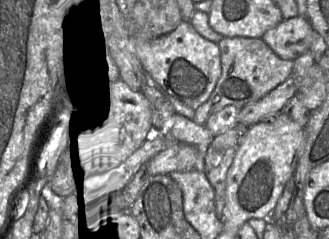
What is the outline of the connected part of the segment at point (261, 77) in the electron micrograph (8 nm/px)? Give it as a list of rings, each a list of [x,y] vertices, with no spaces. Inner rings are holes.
[[[223,37],[218,42],[220,48],[221,76],[209,99],[195,110],[194,121],[205,125],[209,116],[228,105],[242,108],[246,104],[257,101],[271,90],[283,83],[290,75],[294,61],[280,58],[262,38]]]

